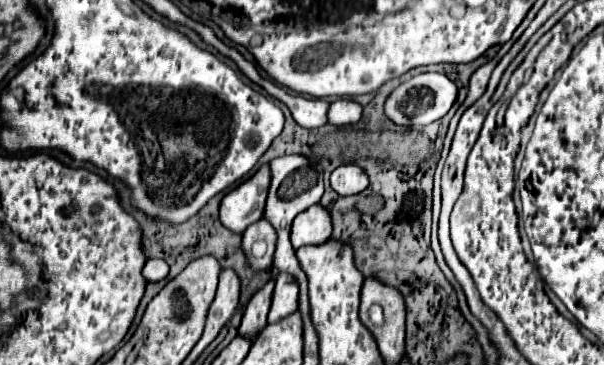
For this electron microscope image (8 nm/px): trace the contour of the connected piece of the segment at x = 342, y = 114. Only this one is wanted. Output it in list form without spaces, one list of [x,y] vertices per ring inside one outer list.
[[[337,99],[331,103],[329,109],[329,123],[331,125],[353,125],[361,119],[363,107],[351,99]]]

